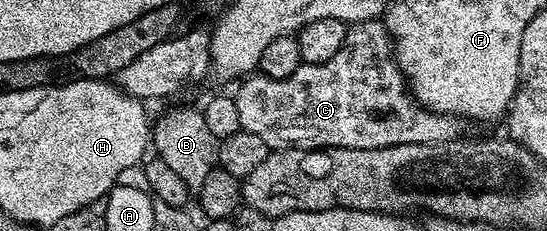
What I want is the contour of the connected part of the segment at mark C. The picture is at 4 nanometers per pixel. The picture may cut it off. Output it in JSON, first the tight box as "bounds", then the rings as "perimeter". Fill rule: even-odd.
{"bounds":[235,18,458,150],"perimeter":[[[372,18],[366,22],[352,23],[346,29],[345,43],[331,60],[323,64],[302,62],[291,76],[269,78],[257,72],[246,77],[235,91],[241,129],[261,137],[273,150],[304,148],[315,150],[338,146],[339,148],[391,148],[399,144],[431,144],[451,142],[458,137],[458,119],[451,114],[437,114],[418,104],[407,89],[405,77],[397,66],[384,21]]]}

